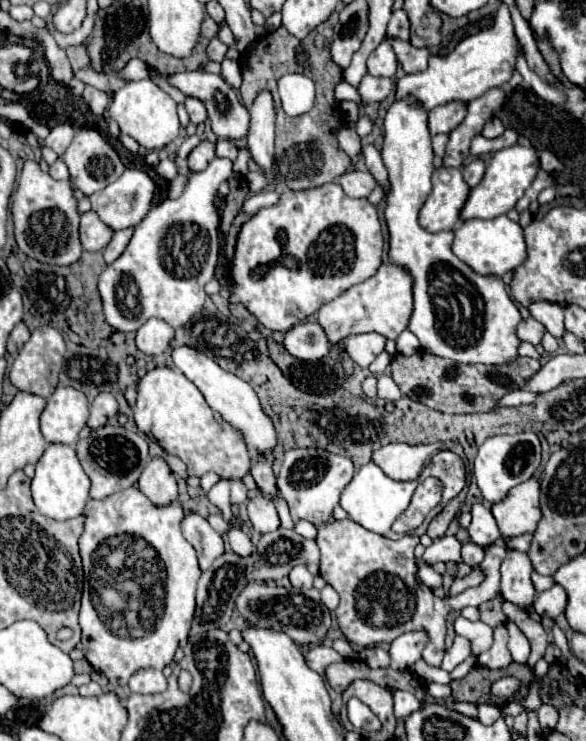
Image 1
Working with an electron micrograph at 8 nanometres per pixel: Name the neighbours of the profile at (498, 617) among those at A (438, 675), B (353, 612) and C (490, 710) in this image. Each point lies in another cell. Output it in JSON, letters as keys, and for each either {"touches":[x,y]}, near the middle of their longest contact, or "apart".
{"A":"apart","B":{"touches":[487,600]},"C":"apart"}

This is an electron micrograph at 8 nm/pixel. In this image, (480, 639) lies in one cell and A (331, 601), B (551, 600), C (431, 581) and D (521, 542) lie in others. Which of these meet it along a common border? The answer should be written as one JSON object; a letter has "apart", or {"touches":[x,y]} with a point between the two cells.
{"A":"apart","B":"apart","C":"apart","D":"apart"}

